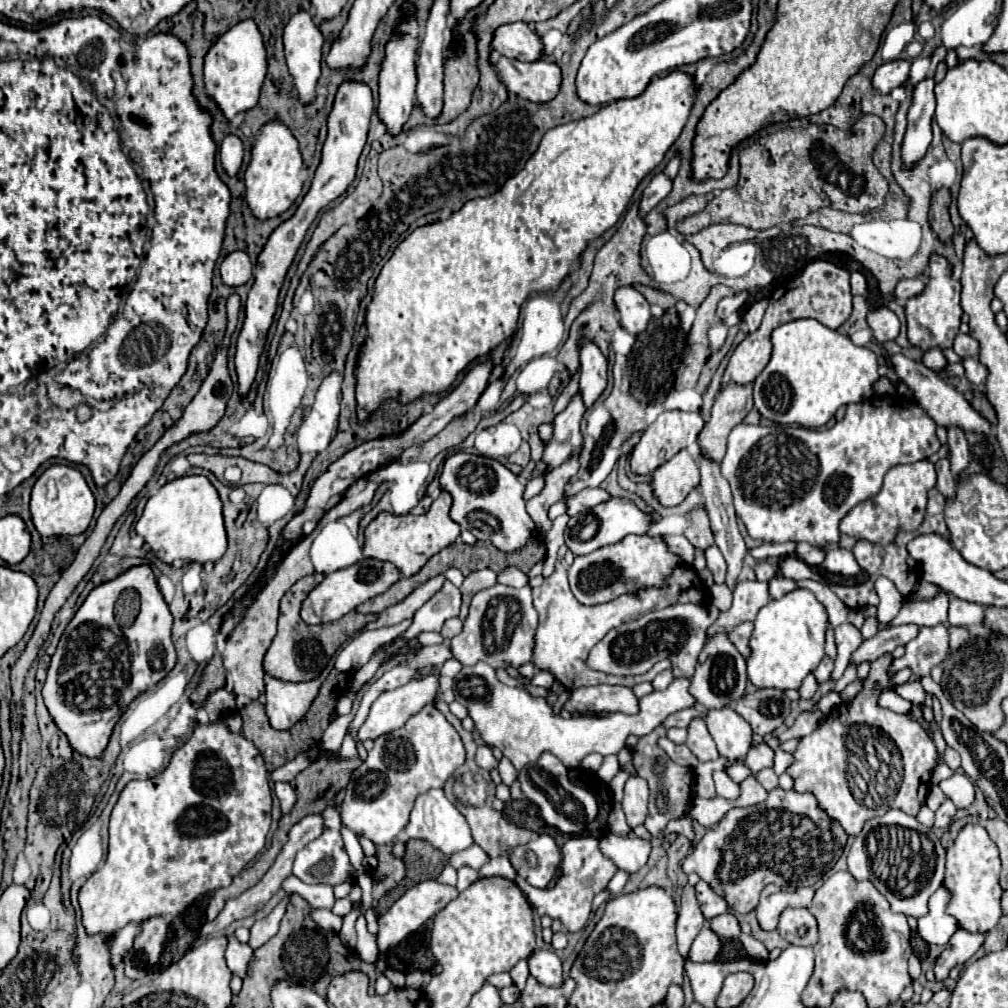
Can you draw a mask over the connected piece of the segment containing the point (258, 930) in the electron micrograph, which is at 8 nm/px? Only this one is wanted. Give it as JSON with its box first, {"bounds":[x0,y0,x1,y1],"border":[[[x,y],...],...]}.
{"bounds":[249,898,289,950],"border":[[[289,898],[281,900],[279,906],[277,906],[269,916],[265,916],[265,918],[259,920],[259,922],[255,922],[255,926],[251,928],[251,940],[249,940],[249,946],[251,946],[253,950],[259,948],[259,946],[263,946],[269,938],[273,938],[273,936],[277,934],[279,922],[281,922],[281,918],[283,918],[283,914],[285,914],[287,902],[289,902]]]}

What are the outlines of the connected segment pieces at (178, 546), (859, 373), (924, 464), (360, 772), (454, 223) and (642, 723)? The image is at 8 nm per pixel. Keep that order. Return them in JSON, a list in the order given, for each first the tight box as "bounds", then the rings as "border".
[{"bounds":[135,476,227,564],"border":[[[183,476],[167,482],[155,496],[147,500],[143,516],[135,524],[135,532],[165,564],[173,564],[175,560],[181,560],[185,564],[217,562],[227,550],[221,500],[205,476]]]},{"bounds":[753,320,879,428],"border":[[[793,320],[775,328],[771,340],[773,356],[753,384],[755,408],[771,422],[819,428],[841,406],[875,396],[873,384],[879,380],[877,356],[865,346],[855,346],[849,336],[829,330],[817,320]]]},{"bounds":[841,460,935,544],"border":[[[921,460],[915,464],[903,464],[895,466],[885,474],[885,482],[881,492],[855,506],[843,520],[841,520],[841,532],[847,536],[853,536],[857,540],[867,540],[873,544],[889,544],[895,540],[899,530],[913,532],[925,518],[925,506],[927,506],[927,492],[935,486],[935,464],[929,460]]]},{"bounds":[341,704,465,844],"border":[[[427,704],[421,712],[409,718],[409,722],[389,732],[387,736],[379,736],[375,740],[373,750],[369,750],[365,762],[353,772],[351,780],[355,782],[355,790],[345,790],[343,804],[341,804],[341,822],[349,830],[353,830],[357,836],[369,838],[373,844],[391,844],[397,834],[407,826],[411,806],[415,804],[415,798],[419,794],[425,794],[431,788],[443,788],[445,782],[453,776],[453,772],[465,762],[465,748],[455,732],[455,728],[445,720],[445,716],[433,706]]]},{"bounds":[357,70,697,420],"border":[[[673,70],[667,76],[653,78],[653,82],[647,86],[647,90],[641,96],[611,102],[589,118],[581,118],[577,122],[569,122],[569,124],[563,124],[563,126],[549,130],[543,136],[537,152],[527,160],[525,168],[519,174],[515,174],[513,178],[509,178],[499,192],[491,194],[489,198],[469,200],[459,212],[453,212],[445,222],[421,226],[407,240],[403,240],[397,246],[397,250],[393,252],[393,256],[389,258],[389,262],[383,266],[379,278],[375,280],[375,294],[373,294],[373,300],[371,300],[367,314],[365,314],[365,324],[367,324],[365,354],[363,354],[359,368],[357,368],[357,404],[359,404],[357,414],[359,414],[359,420],[365,420],[387,398],[397,398],[399,402],[407,404],[407,402],[419,398],[421,394],[433,394],[433,392],[447,390],[455,382],[457,374],[463,372],[475,358],[487,356],[495,346],[499,346],[503,340],[513,336],[515,330],[517,330],[521,304],[531,294],[555,292],[559,288],[559,284],[565,280],[565,276],[569,274],[571,264],[585,250],[585,246],[591,240],[595,240],[597,236],[601,236],[605,230],[609,230],[621,218],[621,214],[625,212],[625,208],[627,208],[635,188],[639,186],[639,182],[663,160],[663,156],[671,148],[673,140],[679,138],[679,134],[681,134],[681,130],[687,122],[689,110],[693,106],[695,94],[697,92],[695,92],[695,86],[693,86],[693,78],[689,78],[681,70]]]},{"bounds":[455,662,695,770],"border":[[[477,662],[475,666],[463,666],[459,674],[455,676],[455,700],[461,702],[469,716],[473,716],[475,728],[479,730],[481,738],[489,746],[501,748],[501,752],[513,762],[517,770],[521,770],[525,764],[535,762],[543,752],[555,754],[567,768],[577,768],[581,760],[591,754],[599,752],[603,756],[617,754],[623,746],[629,734],[645,736],[653,732],[669,714],[675,714],[683,708],[689,708],[695,704],[695,698],[687,692],[689,680],[687,678],[675,678],[669,688],[655,690],[649,696],[639,700],[639,714],[607,714],[607,716],[571,716],[563,718],[559,714],[553,714],[553,708],[547,704],[545,698],[535,698],[523,688],[511,688],[497,680],[495,670],[485,664]]]}]

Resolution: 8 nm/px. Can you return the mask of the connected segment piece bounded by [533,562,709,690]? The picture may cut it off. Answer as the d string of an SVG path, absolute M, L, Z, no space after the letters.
M557 562L555 572L545 578L545 582L539 588L533 588L533 604L539 612L539 628L535 636L535 650L533 650L533 664L541 670L553 672L553 676L567 688L567 690L577 690L581 686L595 686L595 684L621 684L633 688L639 682L651 682L661 670L669 670L671 662L663 660L657 662L645 676L613 676L605 672L595 672L587 668L585 660L589 650L599 642L611 628L617 628L621 622L635 620L643 616L645 612L667 608L677 602L695 602L695 604L707 604L709 602L709 592L707 586L703 586L701 578L697 576L697 570L689 564L675 566L671 572L671 578L667 578L663 588L647 588L639 590L637 594L621 594L619 598L599 604L599 606L583 606L569 588L567 582L567 572L565 568Z

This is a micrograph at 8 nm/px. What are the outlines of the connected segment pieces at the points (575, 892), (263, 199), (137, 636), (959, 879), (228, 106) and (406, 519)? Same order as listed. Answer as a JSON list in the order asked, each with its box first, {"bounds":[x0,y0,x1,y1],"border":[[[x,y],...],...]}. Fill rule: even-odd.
[{"bounds":[515,836,617,932],"border":[[[575,836],[569,838],[563,848],[563,862],[561,862],[561,876],[555,882],[553,888],[533,888],[531,884],[527,884],[521,876],[515,878],[515,884],[521,888],[523,896],[527,898],[527,902],[531,904],[531,908],[539,914],[539,916],[549,916],[553,920],[559,920],[567,932],[579,932],[589,914],[591,914],[591,900],[595,894],[599,894],[607,882],[613,878],[613,874],[617,872],[615,864],[611,860],[607,860],[601,852],[599,852],[599,842],[593,836]]]},{"bounds":[245,120,303,220],"border":[[[271,120],[255,138],[251,162],[245,170],[245,200],[257,220],[269,220],[287,212],[303,190],[303,160],[299,144],[281,120]]]},{"bounds":[43,566,177,758],"border":[[[135,566],[125,574],[121,574],[119,578],[97,586],[87,596],[87,600],[77,610],[77,614],[73,616],[73,620],[65,628],[65,634],[59,640],[59,646],[51,658],[47,680],[43,686],[45,706],[53,722],[67,736],[69,746],[75,752],[87,758],[101,758],[117,720],[131,704],[131,700],[153,688],[159,680],[163,680],[171,672],[177,660],[175,646],[171,640],[171,624],[173,616],[163,600],[163,594],[159,592],[157,580],[149,566]],[[123,592],[125,592],[125,618],[117,618],[115,604]]]},{"bounds":[945,824,1001,934],"border":[[[967,824],[953,848],[947,850],[947,872],[945,872],[945,886],[951,890],[951,902],[947,906],[947,914],[959,920],[959,926],[973,934],[985,934],[997,926],[1001,918],[1001,886],[999,886],[999,850],[995,842],[989,838],[987,830],[979,824]]]},{"bounds":[203,20,267,122],"border":[[[243,20],[227,30],[205,54],[203,82],[207,96],[223,110],[223,116],[231,122],[237,114],[243,114],[257,106],[259,92],[267,74],[267,58],[263,38],[253,20]]]},{"bounds":[363,490,461,578],"border":[[[443,490],[441,496],[431,504],[429,512],[423,516],[413,516],[413,514],[395,516],[389,512],[381,512],[365,530],[363,554],[367,558],[393,562],[401,570],[403,578],[411,578],[427,564],[431,556],[435,556],[439,550],[447,548],[459,538],[461,530],[459,524],[451,520],[449,508],[451,508],[451,494]]]}]

